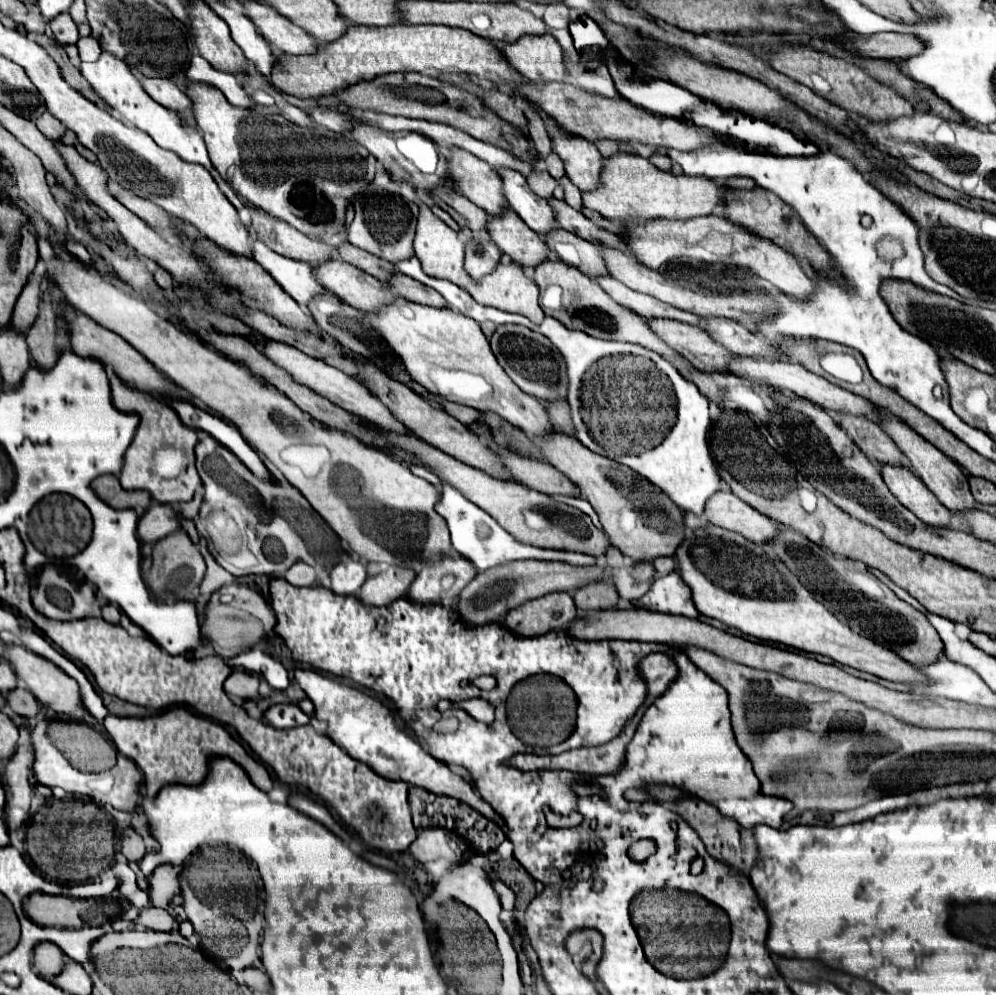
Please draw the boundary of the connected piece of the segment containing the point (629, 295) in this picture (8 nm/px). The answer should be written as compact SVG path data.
M602 277L602 279L598 279L598 283L602 285L602 289L606 289L606 293L610 293L610 297L614 301L618 301L620 305L636 311L644 319L674 319L674 321L682 321L682 323L688 323L688 325L704 327L702 317L698 317L694 313L674 309L672 305L666 305L666 303L658 301L656 297L650 297L646 293L638 293L638 291L622 285L620 281L616 281L612 277Z

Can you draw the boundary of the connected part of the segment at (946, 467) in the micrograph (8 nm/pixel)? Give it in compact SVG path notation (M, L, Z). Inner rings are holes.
M898 419L890 421L890 425L882 425L882 429L886 433L890 433L894 443L908 457L912 473L918 479L922 479L922 483L938 497L938 501L946 509L950 509L950 511L972 511L972 509L976 509L976 501L974 501L974 497L970 493L970 487L968 487L968 477L960 471L960 467L950 457L946 457L942 451L934 449L934 445L930 445L924 437L918 437L918 433L914 433L906 423L902 423Z

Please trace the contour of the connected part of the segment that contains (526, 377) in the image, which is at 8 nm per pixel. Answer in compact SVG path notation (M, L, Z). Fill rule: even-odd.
M498 325L494 335L490 337L490 349L496 355L498 363L506 371L506 375L528 395L540 401L558 401L566 399L568 389L568 375L566 363L562 353L544 337L542 333L530 331L524 325ZM500 337L502 337L502 351L500 351Z

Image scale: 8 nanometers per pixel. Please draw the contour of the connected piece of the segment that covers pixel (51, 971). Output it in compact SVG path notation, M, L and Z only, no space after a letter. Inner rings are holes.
M40 943L34 949L34 969L44 977L44 979L52 979L56 977L62 967L64 967L66 955L60 951L60 947L56 947L54 943Z

